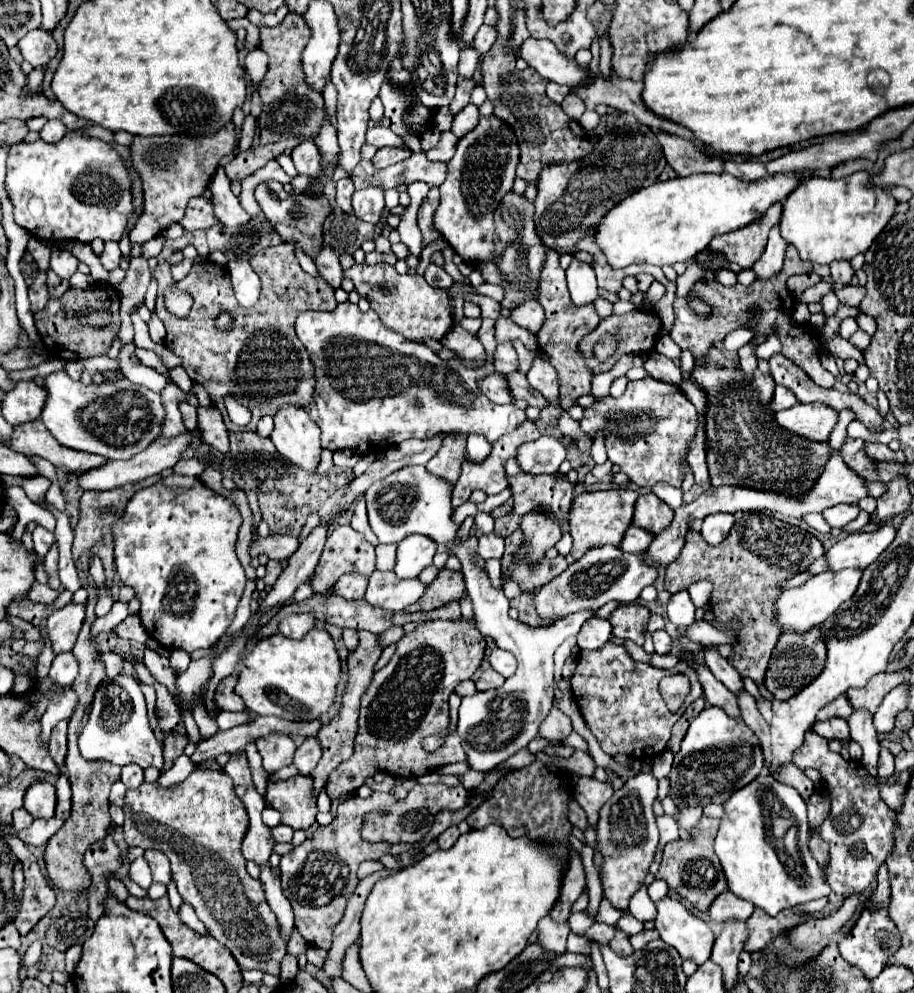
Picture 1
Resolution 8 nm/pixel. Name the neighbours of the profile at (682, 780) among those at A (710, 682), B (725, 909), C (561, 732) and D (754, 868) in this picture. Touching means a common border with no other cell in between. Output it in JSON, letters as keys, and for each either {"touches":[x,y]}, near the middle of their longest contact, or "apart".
{"A":{"touches":[726,713]},"B":"apart","C":"apart","D":{"touches":[743,786]}}

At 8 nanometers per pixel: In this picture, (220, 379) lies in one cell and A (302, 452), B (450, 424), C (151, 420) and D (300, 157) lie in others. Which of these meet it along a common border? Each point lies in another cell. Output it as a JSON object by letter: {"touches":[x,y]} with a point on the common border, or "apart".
{"A":{"touches":[287,404]},"B":{"touches":[306,348]},"C":"apart","D":"apart"}

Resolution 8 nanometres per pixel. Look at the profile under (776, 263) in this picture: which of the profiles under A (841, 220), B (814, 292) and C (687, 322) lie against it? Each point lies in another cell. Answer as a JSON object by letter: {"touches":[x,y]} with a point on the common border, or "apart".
{"A":{"touches":[780,234]},"B":"apart","C":{"touches":[779,270]}}

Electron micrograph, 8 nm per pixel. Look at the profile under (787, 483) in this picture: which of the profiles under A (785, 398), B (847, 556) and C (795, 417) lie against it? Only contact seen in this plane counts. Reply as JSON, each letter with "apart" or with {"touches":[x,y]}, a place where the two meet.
{"A":{"touches":[771,398]},"B":"apart","C":{"touches":[794,433]}}

